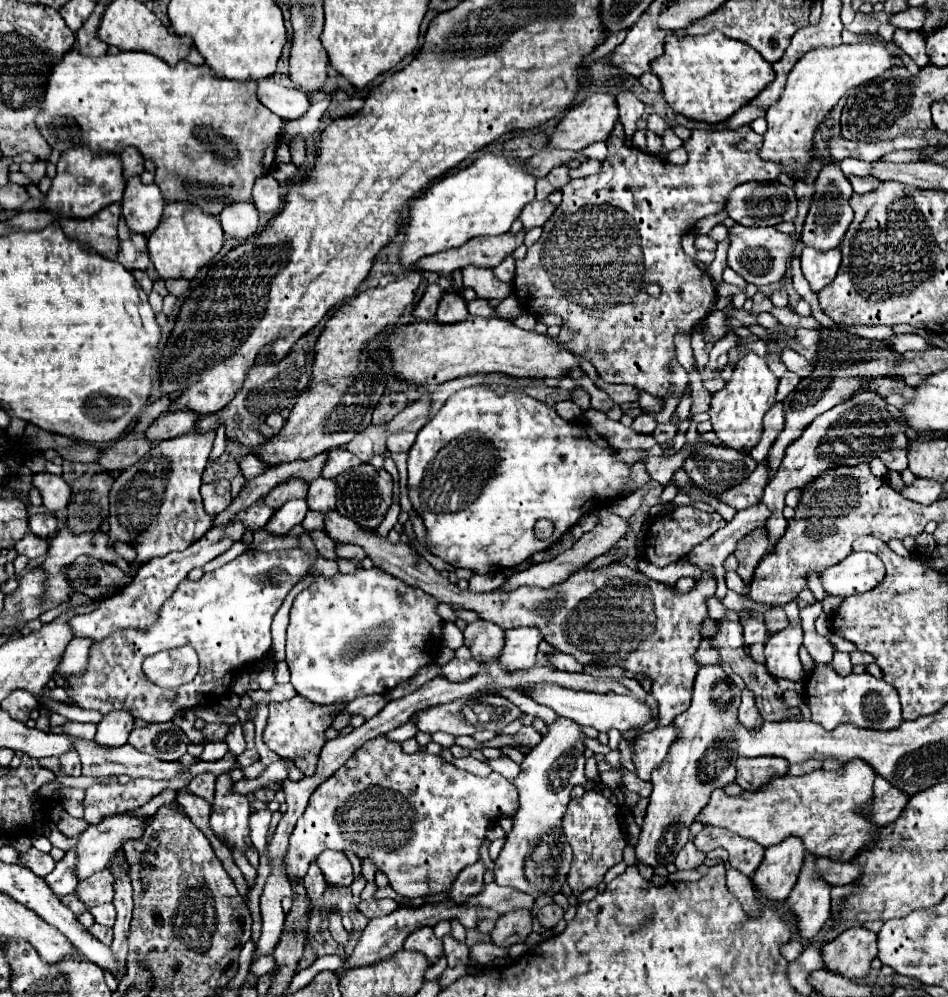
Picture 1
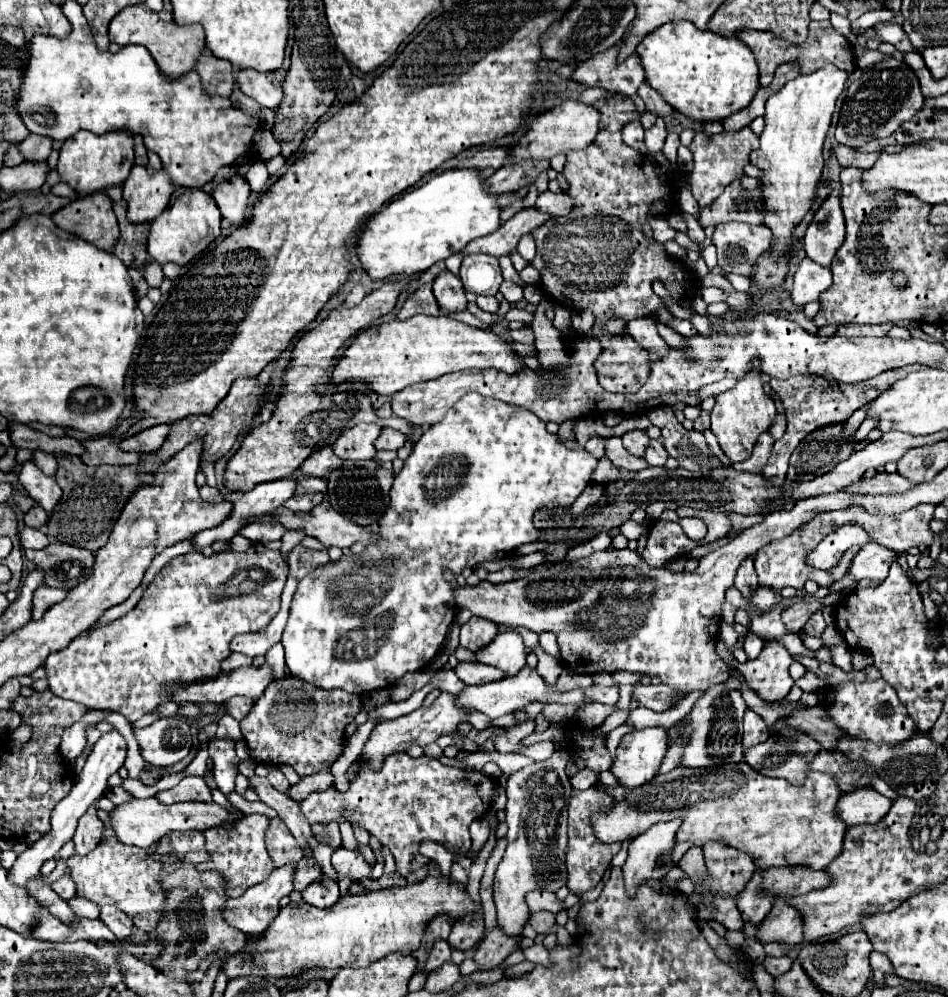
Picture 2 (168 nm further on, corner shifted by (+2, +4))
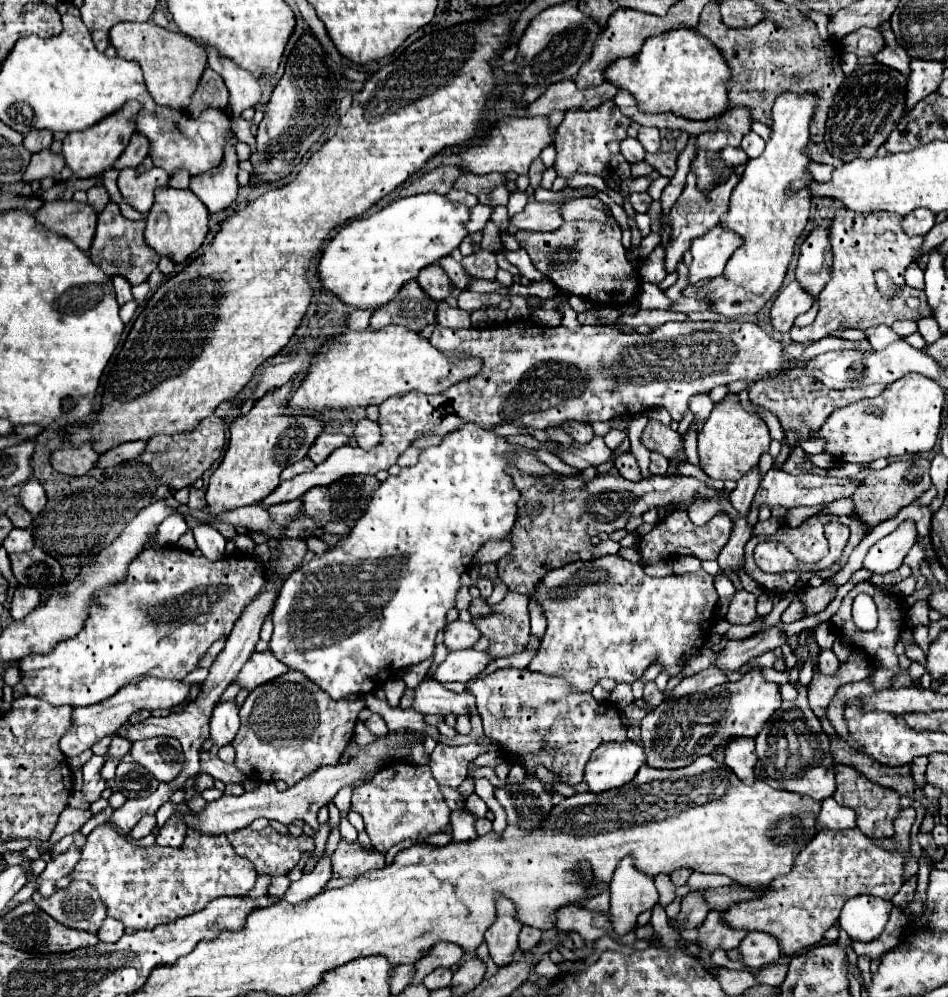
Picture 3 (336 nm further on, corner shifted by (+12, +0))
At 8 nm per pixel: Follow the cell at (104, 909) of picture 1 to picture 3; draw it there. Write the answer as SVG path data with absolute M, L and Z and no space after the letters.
M106 918L98 932L98 938L102 942L116 942L116 940L120 940L120 936L124 936L124 924L114 918Z

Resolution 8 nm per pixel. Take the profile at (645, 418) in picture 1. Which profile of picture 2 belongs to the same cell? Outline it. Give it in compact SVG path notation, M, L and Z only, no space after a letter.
M630 430L630 432L626 432L622 436L622 442L624 442L624 446L626 446L626 450L630 454L644 456L644 450L646 450L650 438L648 438L648 434L644 430Z

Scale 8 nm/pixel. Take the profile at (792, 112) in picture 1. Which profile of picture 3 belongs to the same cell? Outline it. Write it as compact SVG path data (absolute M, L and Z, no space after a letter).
M790 92L780 94L772 108L772 138L766 144L762 156L748 160L744 176L732 192L730 210L720 218L720 226L736 232L744 244L732 254L720 278L708 280L696 296L708 296L710 310L722 314L726 320L736 320L742 314L756 314L782 286L790 260L794 256L794 244L808 222L810 194L800 190L792 198L786 198L786 186L796 178L810 180L806 166L810 162L802 148L810 140L810 120L814 116L816 96L796 96Z

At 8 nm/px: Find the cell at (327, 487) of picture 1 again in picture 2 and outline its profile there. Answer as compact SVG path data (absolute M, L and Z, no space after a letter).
M304 494L304 496L292 496L290 500L286 500L286 508L294 510L294 512L310 512L316 504L320 504L324 500L324 494Z

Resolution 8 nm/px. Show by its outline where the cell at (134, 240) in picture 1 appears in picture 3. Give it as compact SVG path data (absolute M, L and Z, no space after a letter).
M110 202L104 212L100 212L98 216L98 228L90 246L90 260L102 268L104 274L108 276L124 276L130 284L142 284L148 280L150 272L154 272L158 268L160 262L160 254L152 252L152 248L148 248L148 244L144 242L144 220L142 222L132 222L126 220L120 214L120 208L116 202Z

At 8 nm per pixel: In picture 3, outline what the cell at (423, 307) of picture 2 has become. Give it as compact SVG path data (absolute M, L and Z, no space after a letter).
M410 280L400 288L392 302L370 316L370 328L380 330L388 324L398 324L412 332L420 332L428 324L436 322L436 306L438 304L420 288L420 284Z

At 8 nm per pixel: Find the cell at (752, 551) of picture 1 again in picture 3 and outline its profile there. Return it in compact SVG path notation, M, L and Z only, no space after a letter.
M738 590L732 598L726 620L730 624L750 624L750 622L754 622L756 616L758 616L756 614L756 596L746 590Z

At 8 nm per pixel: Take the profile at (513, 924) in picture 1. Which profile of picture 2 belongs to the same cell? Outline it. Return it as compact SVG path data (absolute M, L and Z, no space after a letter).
M494 926L488 936L482 940L478 950L474 952L474 960L480 964L482 970L496 968L510 952L518 950L518 942L522 936L506 936L500 926Z

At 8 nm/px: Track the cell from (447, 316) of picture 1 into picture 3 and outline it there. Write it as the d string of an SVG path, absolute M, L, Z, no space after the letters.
M428 264L428 268L424 268L416 280L422 290L434 300L444 300L452 290L448 274L440 268L440 264Z

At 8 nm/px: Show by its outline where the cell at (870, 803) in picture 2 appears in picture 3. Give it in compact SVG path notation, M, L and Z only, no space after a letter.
M834 798L822 800L822 810L816 820L816 830L848 830L856 826L856 814L850 808L842 808Z

